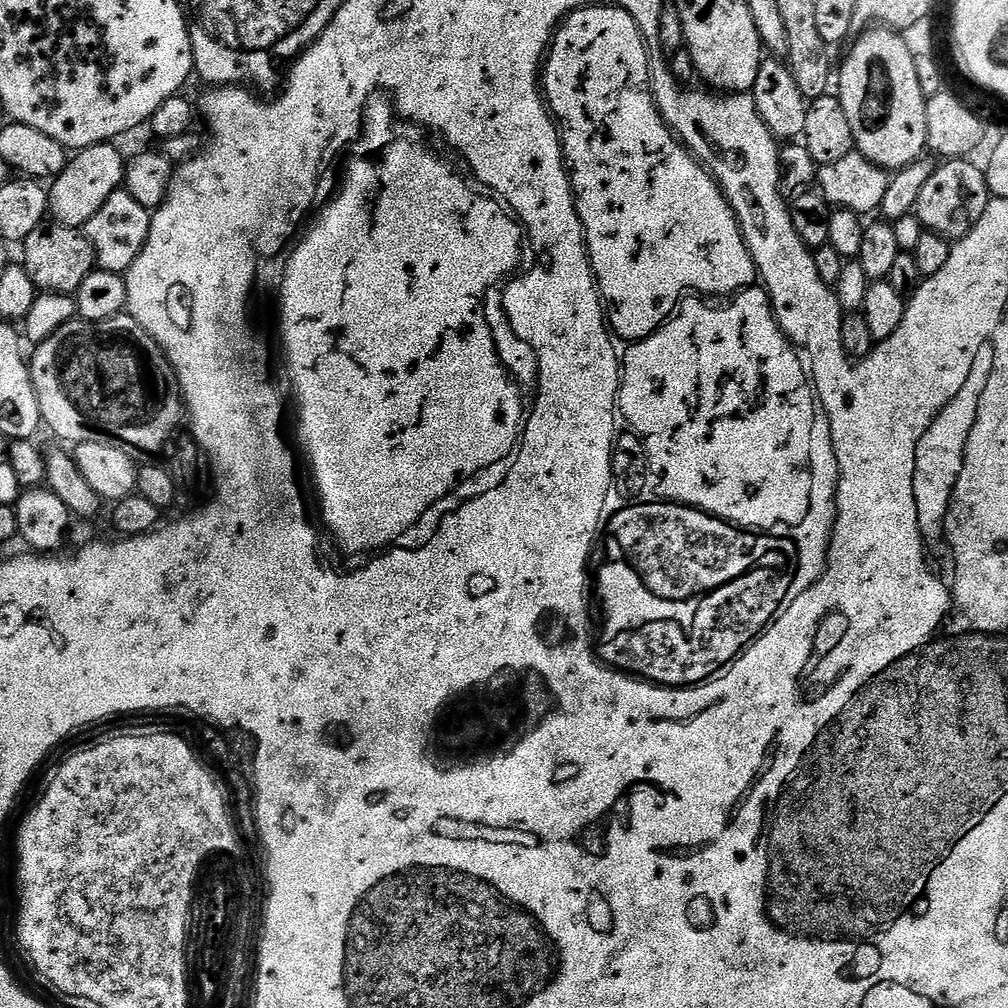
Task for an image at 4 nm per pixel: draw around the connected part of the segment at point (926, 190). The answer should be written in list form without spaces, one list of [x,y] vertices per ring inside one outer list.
[[[968,158],[958,160],[944,160],[940,165],[933,167],[930,178],[926,181],[926,186],[922,186],[922,191],[916,199],[914,215],[920,220],[920,224],[924,230],[933,232],[936,236],[945,236],[948,242],[961,240],[966,234],[970,234],[970,230],[974,230],[974,226],[978,226],[978,218],[982,218],[982,214],[986,214],[986,206],[990,199],[988,191],[988,178],[983,167],[980,168]]]

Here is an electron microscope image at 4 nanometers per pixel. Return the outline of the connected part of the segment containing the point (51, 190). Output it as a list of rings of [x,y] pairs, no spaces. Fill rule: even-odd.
[[[115,143],[95,144],[81,148],[69,159],[68,165],[58,174],[48,188],[48,211],[55,223],[83,229],[84,225],[102,210],[102,202],[110,198],[124,184],[126,156],[116,149]]]

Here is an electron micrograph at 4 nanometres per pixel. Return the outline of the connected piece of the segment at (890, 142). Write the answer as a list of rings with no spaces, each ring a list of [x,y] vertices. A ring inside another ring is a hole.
[[[883,26],[873,27],[871,30],[863,33],[859,37],[860,40],[848,52],[848,57],[844,60],[844,65],[838,68],[838,95],[842,102],[842,110],[846,110],[846,118],[850,118],[850,130],[854,130],[854,138],[856,139],[855,151],[861,152],[862,155],[870,162],[874,162],[878,167],[885,170],[899,170],[905,168],[907,164],[912,164],[916,160],[921,159],[925,155],[928,147],[928,139],[926,138],[926,106],[928,101],[924,96],[918,82],[918,72],[915,70],[915,58],[913,49],[908,49],[908,44],[903,40],[901,33],[896,30],[889,30]]]

